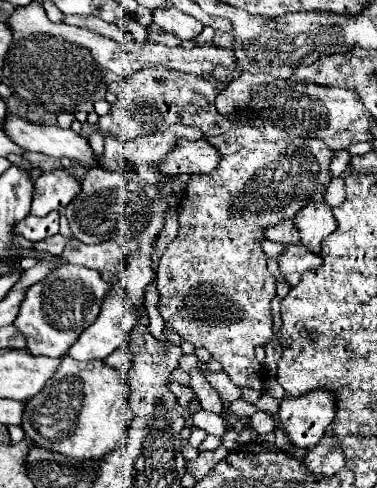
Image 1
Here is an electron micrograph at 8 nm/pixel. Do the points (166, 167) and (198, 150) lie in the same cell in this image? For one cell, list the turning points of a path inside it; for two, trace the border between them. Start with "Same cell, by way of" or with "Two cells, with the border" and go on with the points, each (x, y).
Same cell, by way of (171, 159)

